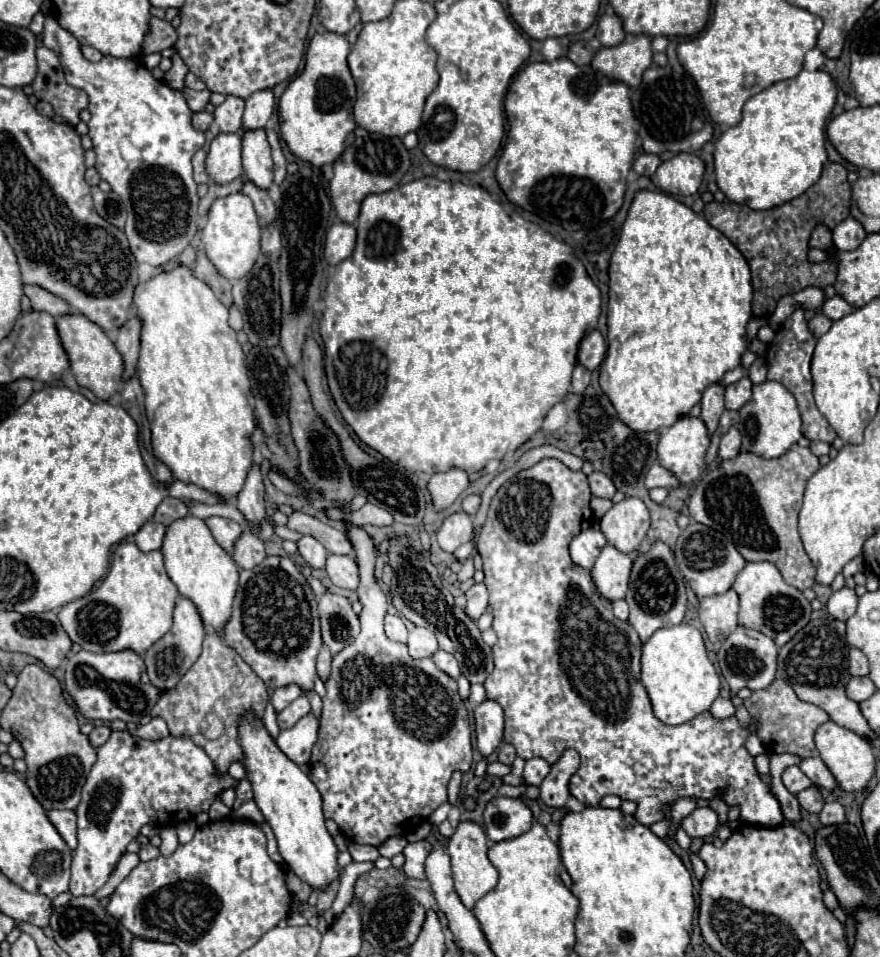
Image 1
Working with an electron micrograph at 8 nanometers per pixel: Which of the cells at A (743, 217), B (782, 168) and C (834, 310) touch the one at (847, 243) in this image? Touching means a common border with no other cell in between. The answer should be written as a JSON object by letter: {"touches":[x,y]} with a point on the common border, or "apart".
{"A":{"touches":[839,223]},"B":"apart","C":"apart"}

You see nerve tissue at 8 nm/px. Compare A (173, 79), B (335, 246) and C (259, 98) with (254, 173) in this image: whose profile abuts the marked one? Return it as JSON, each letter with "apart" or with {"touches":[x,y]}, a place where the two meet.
{"A":"apart","B":"apart","C":{"touches":[253,128]}}

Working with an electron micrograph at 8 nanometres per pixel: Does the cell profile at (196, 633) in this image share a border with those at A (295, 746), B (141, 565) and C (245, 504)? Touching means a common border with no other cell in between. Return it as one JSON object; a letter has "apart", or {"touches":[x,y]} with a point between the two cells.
{"A":"apart","B":{"touches":[169,629]},"C":"apart"}

